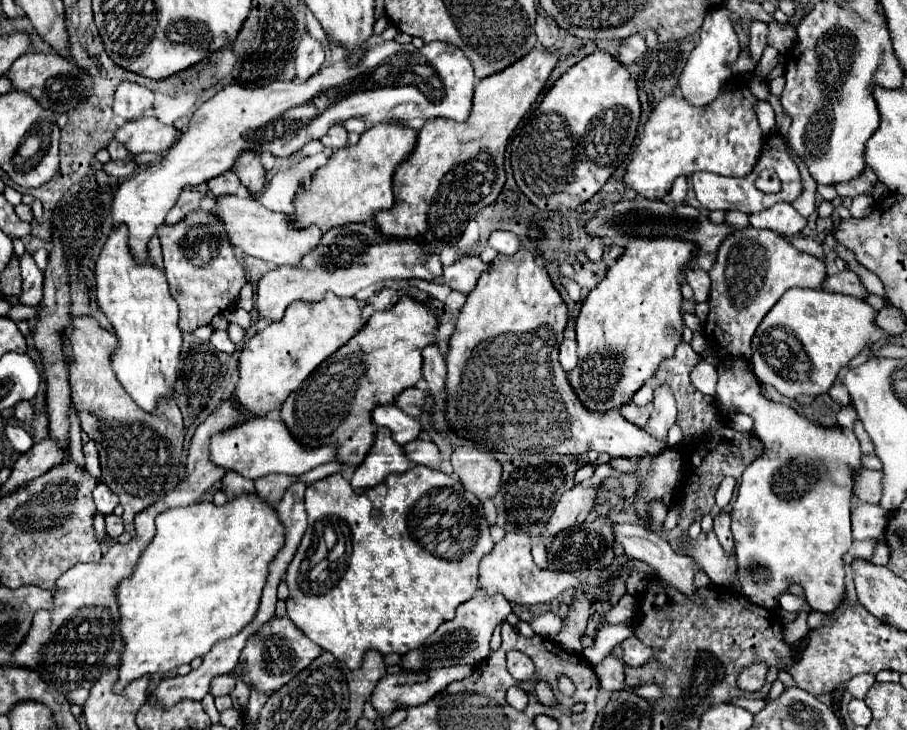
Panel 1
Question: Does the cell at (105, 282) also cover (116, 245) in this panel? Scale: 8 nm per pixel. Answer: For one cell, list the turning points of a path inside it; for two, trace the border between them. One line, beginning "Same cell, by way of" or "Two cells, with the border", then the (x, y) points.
Same cell, by way of (103, 262)

